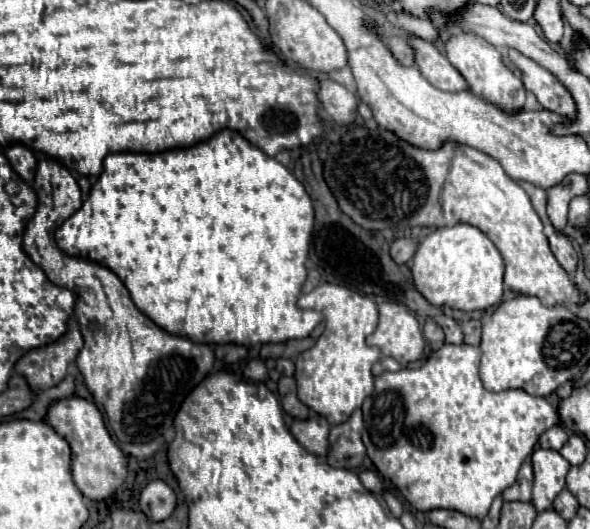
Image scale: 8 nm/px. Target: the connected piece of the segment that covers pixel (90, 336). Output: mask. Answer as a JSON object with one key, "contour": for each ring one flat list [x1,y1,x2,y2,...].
{"contour":[[41,159,37,163,33,189,37,193,39,205,37,205,33,219,25,227,23,249,31,257,31,261,45,271,45,275,51,283,57,283,65,289,69,289,69,283,73,283,71,289,79,297,75,303,75,321,77,321,79,331,85,341,83,349,77,355,77,369,83,375,85,385,91,391,91,395,95,397,95,401,99,405,103,405,115,437,123,443,149,443,161,435,165,421,169,421,169,425,171,425,173,411,177,413,181,401,189,395,189,391,211,371,211,367,213,367,211,359,215,363,215,353,205,343,195,343,187,337,171,335,165,329,161,329,159,325,155,325,145,313,141,313,135,307,127,287,111,269,107,269,99,263,93,263,93,261,71,257,55,245,55,239,53,239,55,229,81,207,81,189,77,185,75,177,59,161]]}

